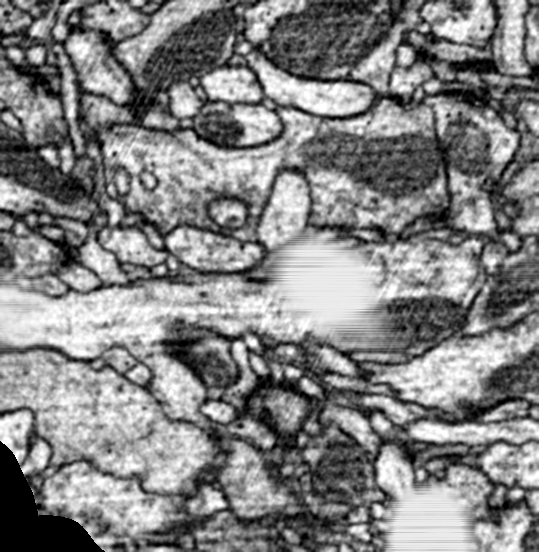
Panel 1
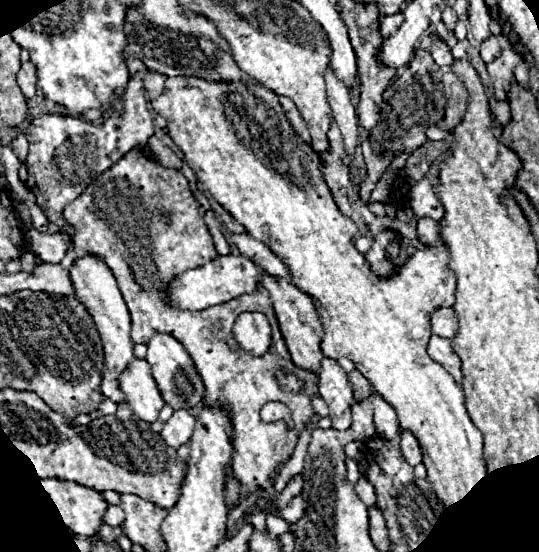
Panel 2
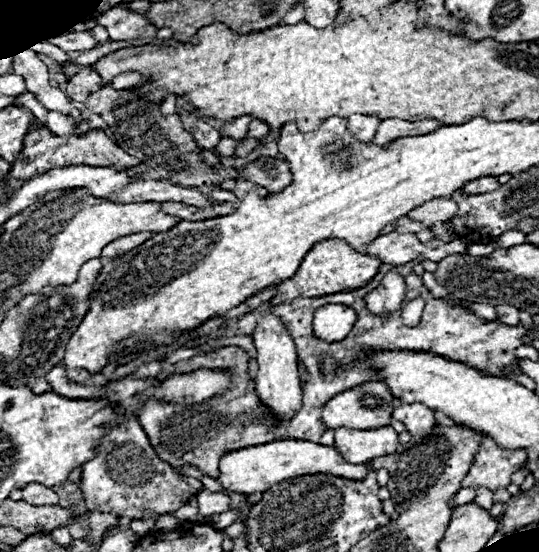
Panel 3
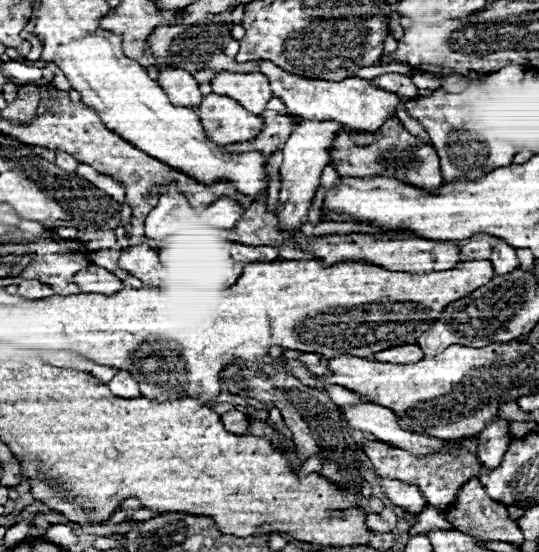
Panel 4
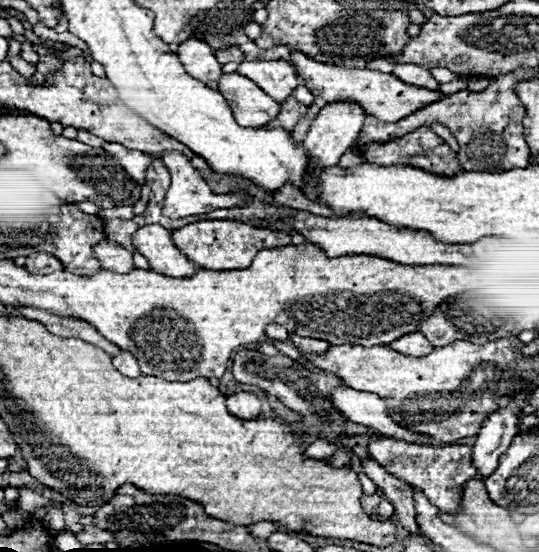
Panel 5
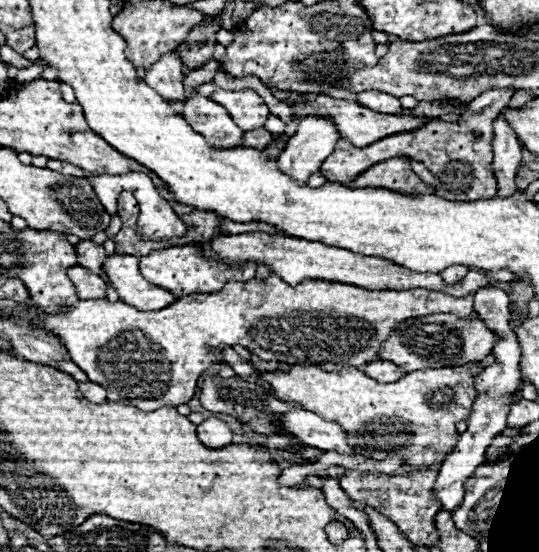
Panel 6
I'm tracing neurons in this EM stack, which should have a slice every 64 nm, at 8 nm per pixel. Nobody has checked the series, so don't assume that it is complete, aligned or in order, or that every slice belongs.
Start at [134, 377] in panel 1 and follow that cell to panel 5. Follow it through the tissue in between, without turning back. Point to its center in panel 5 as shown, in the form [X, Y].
[127, 364]

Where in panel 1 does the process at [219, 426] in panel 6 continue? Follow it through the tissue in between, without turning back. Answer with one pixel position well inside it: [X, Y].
[225, 414]

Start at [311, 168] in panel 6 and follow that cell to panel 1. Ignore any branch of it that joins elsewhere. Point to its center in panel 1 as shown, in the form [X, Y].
[285, 218]

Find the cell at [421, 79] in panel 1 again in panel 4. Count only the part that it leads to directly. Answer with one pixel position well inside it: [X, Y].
[396, 83]

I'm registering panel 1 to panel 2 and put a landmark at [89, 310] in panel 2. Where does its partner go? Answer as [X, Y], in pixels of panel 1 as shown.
[330, 82]

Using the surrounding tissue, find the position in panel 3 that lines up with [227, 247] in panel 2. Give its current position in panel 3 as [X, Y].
[244, 332]

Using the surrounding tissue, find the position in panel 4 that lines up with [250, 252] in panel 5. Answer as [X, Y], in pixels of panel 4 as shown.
[238, 269]

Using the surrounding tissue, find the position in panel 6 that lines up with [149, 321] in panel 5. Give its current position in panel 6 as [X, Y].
[117, 346]

